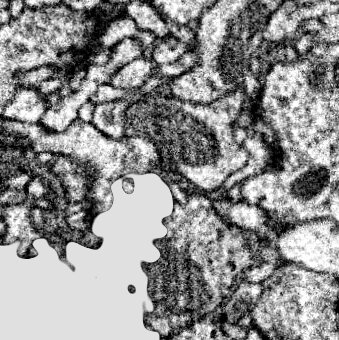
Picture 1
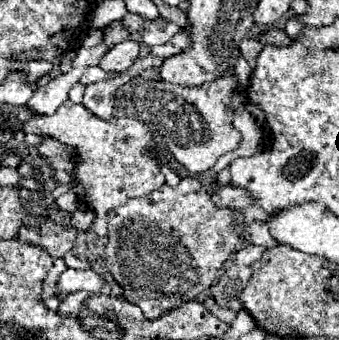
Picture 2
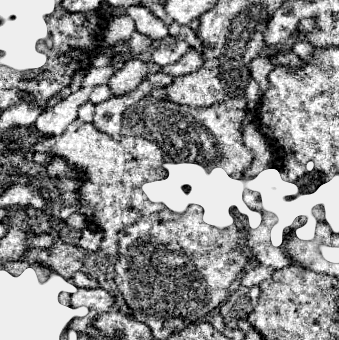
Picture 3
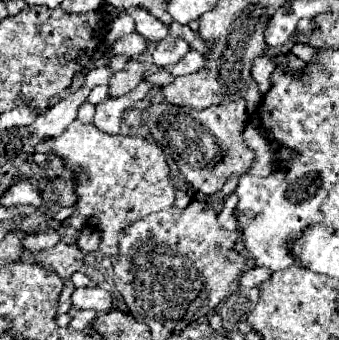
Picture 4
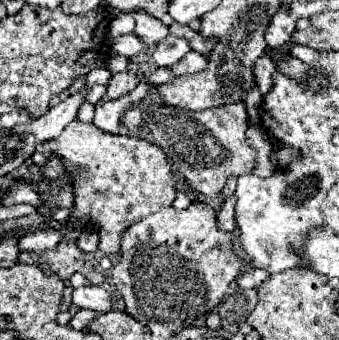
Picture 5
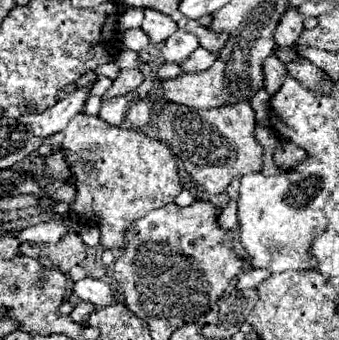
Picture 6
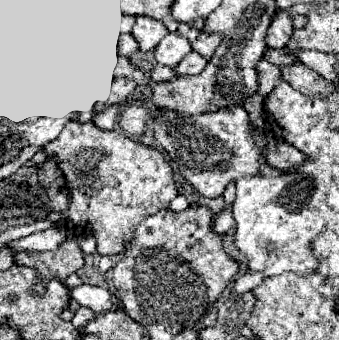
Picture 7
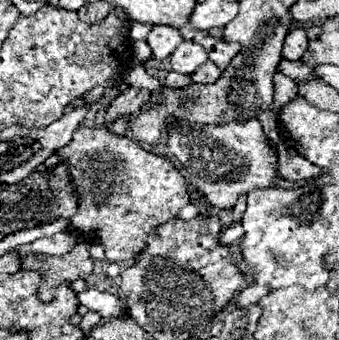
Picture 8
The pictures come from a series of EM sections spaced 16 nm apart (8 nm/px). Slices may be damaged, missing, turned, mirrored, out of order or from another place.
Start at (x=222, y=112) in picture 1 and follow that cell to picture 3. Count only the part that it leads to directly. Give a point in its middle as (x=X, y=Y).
(x=207, y=144)

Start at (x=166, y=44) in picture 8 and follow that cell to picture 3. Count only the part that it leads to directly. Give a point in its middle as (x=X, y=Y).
(x=147, y=25)

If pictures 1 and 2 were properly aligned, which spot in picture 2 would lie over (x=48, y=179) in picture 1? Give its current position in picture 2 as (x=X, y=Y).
(x=38, y=160)

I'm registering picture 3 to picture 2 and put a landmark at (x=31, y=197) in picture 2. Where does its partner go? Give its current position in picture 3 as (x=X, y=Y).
(x=41, y=216)

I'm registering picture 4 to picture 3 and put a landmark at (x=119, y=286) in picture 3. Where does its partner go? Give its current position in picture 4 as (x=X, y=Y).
(x=119, y=286)

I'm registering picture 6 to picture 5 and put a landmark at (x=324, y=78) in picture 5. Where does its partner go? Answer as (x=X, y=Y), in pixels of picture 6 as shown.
(x=331, y=78)

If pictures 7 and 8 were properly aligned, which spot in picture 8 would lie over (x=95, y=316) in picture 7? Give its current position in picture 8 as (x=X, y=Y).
(x=102, y=322)

